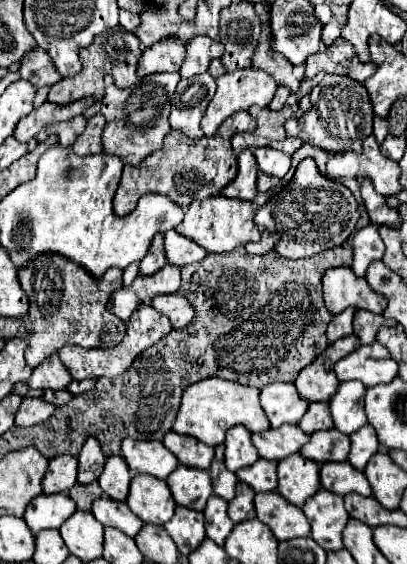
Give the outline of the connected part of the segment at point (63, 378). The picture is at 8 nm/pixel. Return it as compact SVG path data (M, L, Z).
M52 354L50 358L46 358L46 362L42 362L42 366L36 366L32 370L32 376L28 380L30 388L52 388L52 390L62 390L70 384L70 374L66 374L66 368L62 366L62 360L58 358L58 354Z

